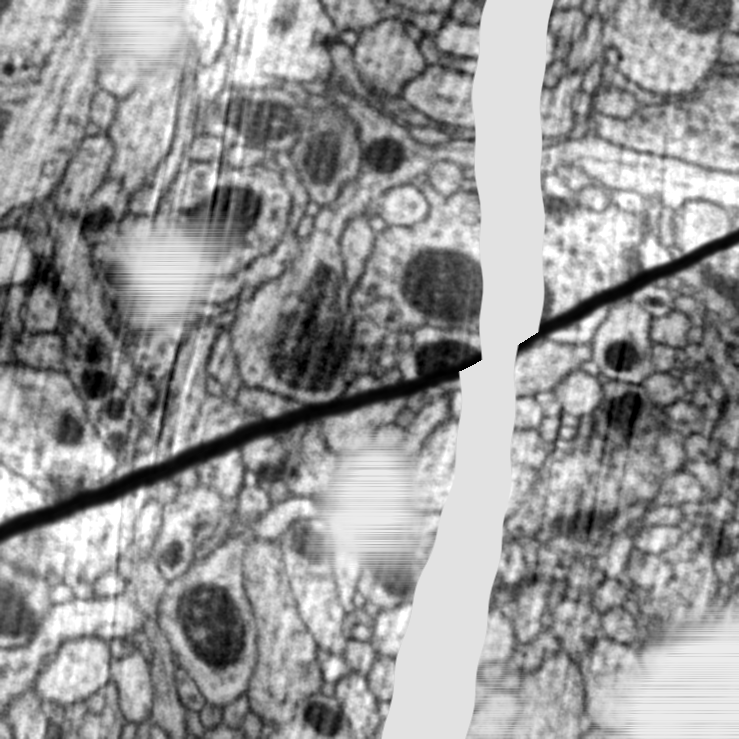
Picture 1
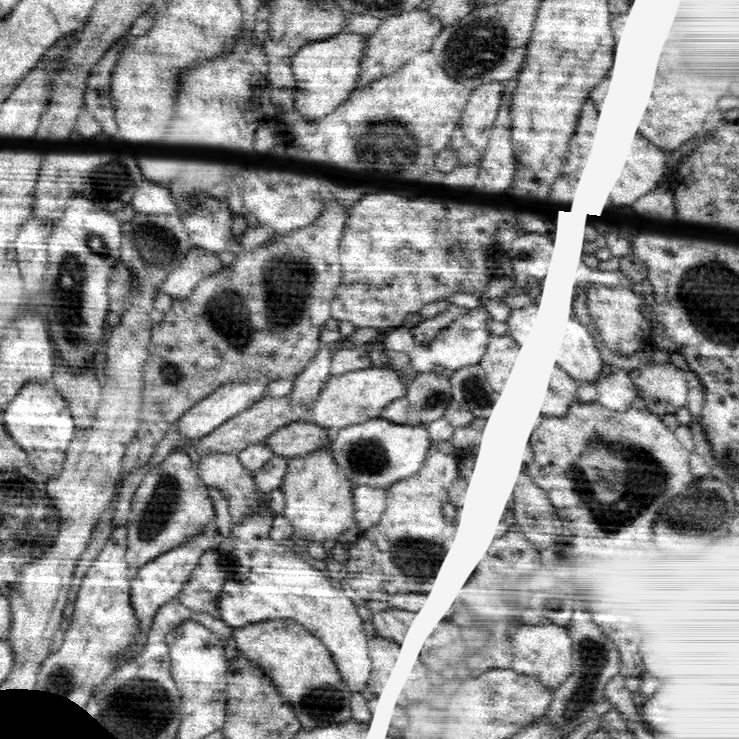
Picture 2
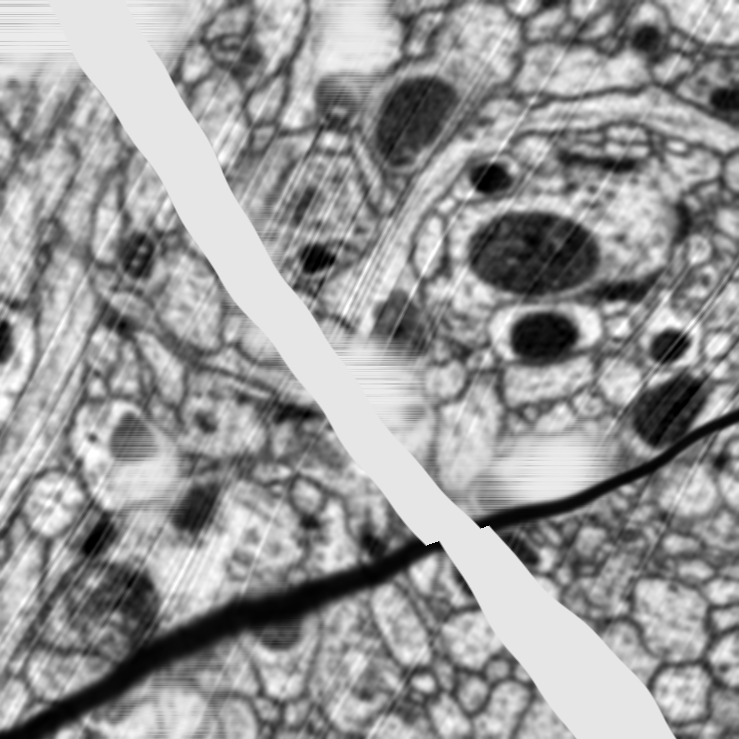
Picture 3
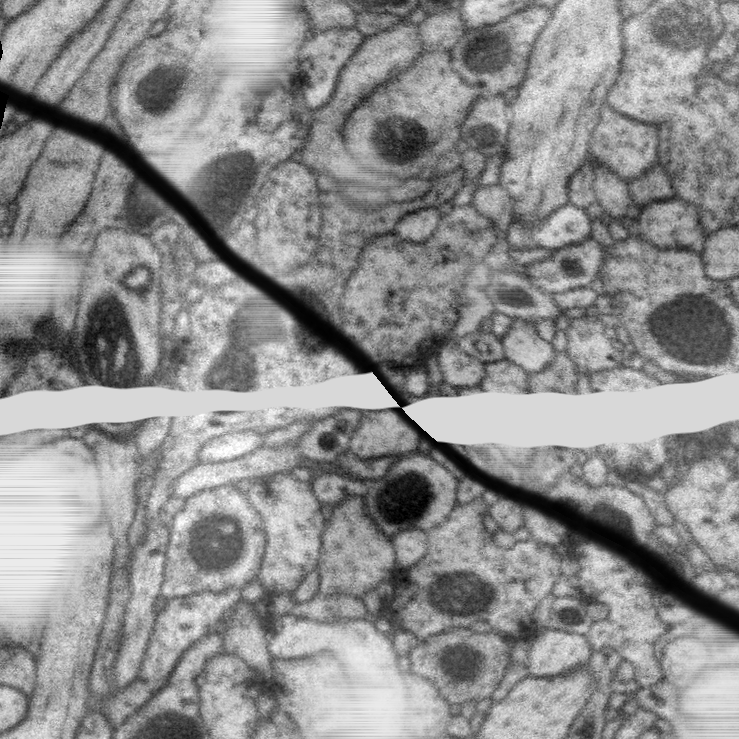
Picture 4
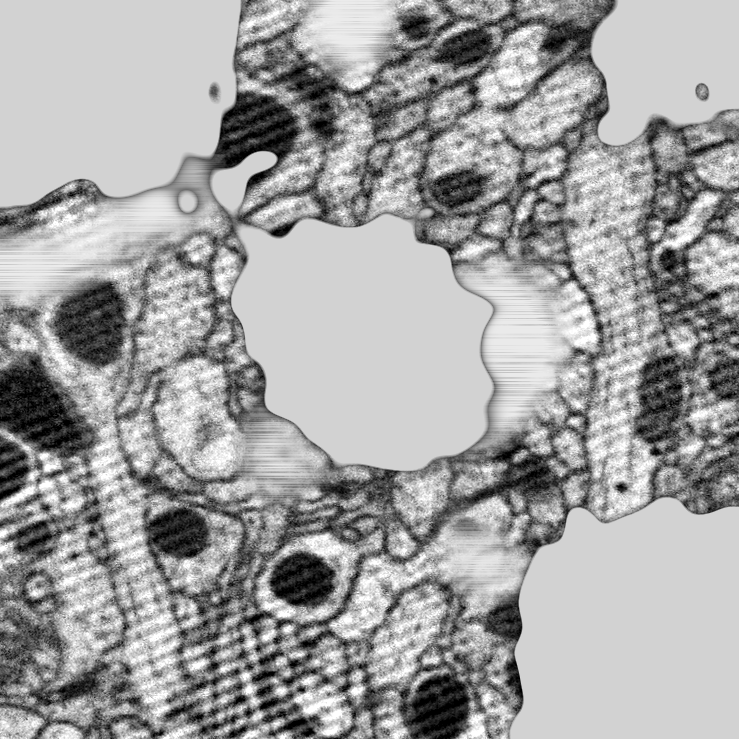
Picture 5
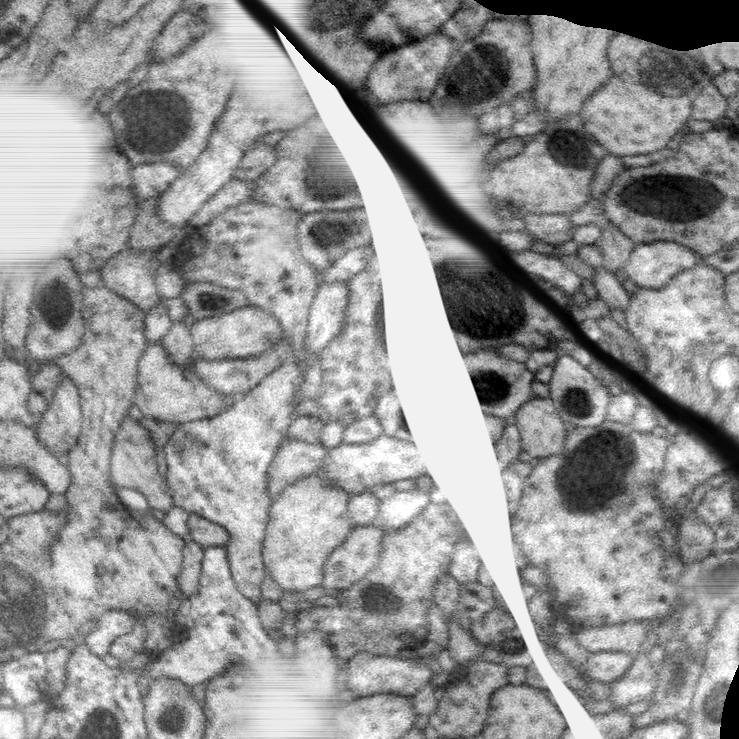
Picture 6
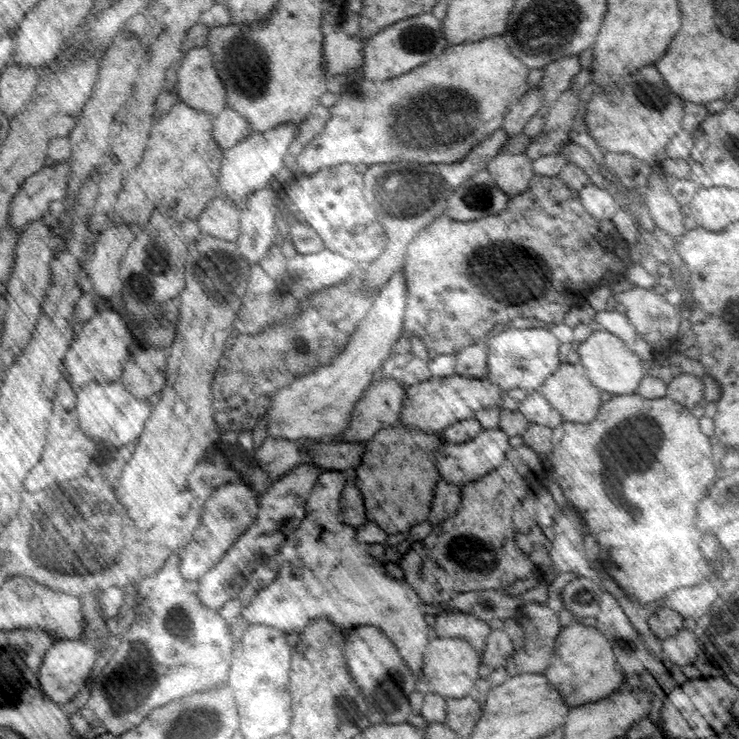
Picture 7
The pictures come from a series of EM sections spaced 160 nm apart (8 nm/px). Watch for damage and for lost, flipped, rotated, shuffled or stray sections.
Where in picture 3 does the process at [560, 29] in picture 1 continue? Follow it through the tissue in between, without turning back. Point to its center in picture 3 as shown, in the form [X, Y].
[585, 5]

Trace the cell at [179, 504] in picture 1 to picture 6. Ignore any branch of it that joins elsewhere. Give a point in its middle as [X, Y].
[110, 626]

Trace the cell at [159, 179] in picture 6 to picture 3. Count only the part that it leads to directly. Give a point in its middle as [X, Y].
[263, 107]

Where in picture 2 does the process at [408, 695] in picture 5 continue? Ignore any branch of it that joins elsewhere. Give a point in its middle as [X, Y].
[262, 580]

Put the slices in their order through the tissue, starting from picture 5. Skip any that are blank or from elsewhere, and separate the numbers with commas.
5, 4, 2, 7, 6, 3, 1

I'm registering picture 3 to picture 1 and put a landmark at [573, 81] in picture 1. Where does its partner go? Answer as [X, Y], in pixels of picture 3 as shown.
[613, 34]

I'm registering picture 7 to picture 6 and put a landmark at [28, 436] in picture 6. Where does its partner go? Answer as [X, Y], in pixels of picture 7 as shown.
[123, 362]

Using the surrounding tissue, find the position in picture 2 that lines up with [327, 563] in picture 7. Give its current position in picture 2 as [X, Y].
[261, 552]

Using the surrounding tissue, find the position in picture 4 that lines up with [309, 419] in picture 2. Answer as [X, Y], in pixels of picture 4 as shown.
[356, 445]

